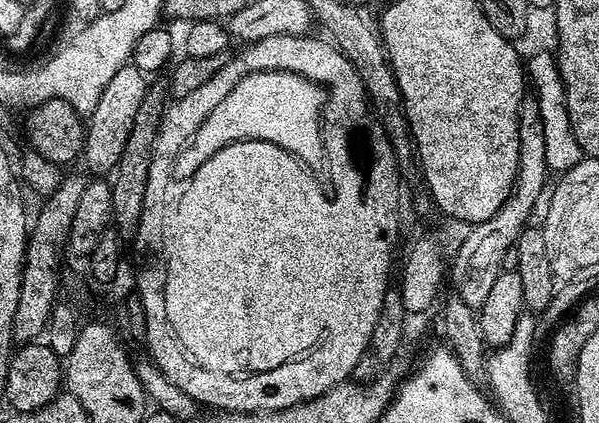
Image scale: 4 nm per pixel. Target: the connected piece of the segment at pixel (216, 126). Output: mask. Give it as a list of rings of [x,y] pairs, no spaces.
[[[274,70],[273,72],[257,72],[245,76],[213,112],[197,128],[191,137],[191,142],[177,156],[175,161],[175,178],[186,180],[192,178],[221,148],[234,142],[268,142],[285,148],[297,160],[304,162],[308,168],[323,166],[325,151],[323,136],[325,133],[325,90],[324,87],[293,74],[289,70]]]

